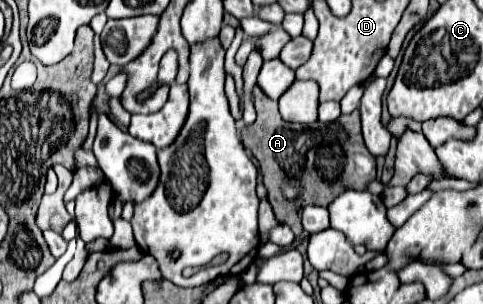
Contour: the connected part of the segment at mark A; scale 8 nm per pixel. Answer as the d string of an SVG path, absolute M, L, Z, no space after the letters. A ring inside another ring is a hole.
M255 86L253 90L253 100L257 120L251 126L241 128L241 140L243 146L253 152L261 166L263 184L269 192L267 198L273 206L275 220L279 224L287 224L299 238L303 234L301 210L307 204L329 206L329 202L333 202L333 198L337 198L347 188L365 190L367 186L367 182L361 182L361 178L357 178L357 174L353 174L353 168L347 164L349 146L351 150L355 146L355 138L349 138L349 130L357 130L357 118L349 118L349 122L345 122L345 116L341 116L337 120L337 130L305 130L305 126L301 124L285 122L277 110L277 102L267 98L263 90L259 90L259 86ZM285 180L297 182L303 188L303 194L297 202L285 202L285 198L281 198L279 186Z

